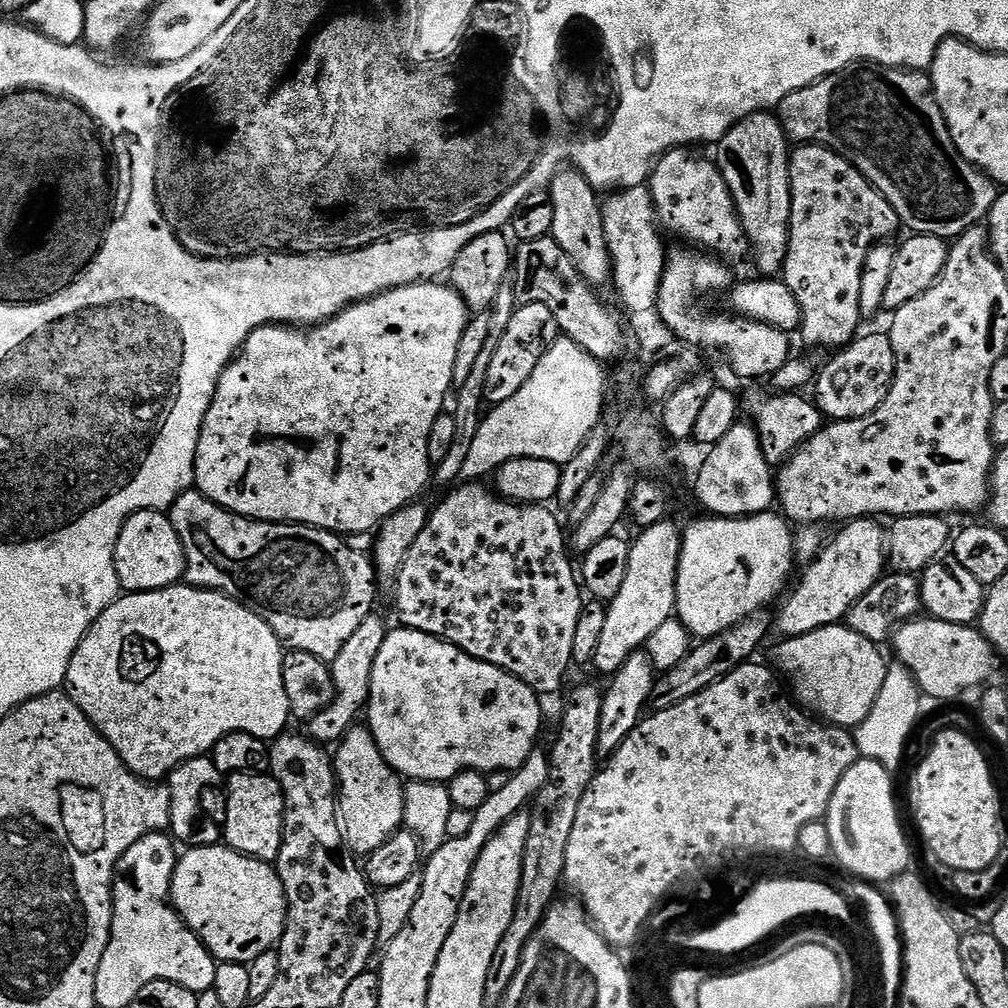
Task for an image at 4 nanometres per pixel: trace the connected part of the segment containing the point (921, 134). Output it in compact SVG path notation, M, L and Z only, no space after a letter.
M861 62L843 68L802 90L794 90L778 105L784 135L793 145L820 144L856 167L894 206L901 225L918 236L937 236L951 241L987 217L998 195L998 186L975 168L954 146L946 118L932 92L932 77L924 70L885 68Z

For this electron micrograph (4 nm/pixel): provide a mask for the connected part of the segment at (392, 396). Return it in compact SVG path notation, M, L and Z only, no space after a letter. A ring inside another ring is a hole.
M425 282L383 292L380 296L363 300L361 304L351 304L333 320L303 330L283 324L256 328L240 347L236 359L226 366L218 378L218 386L214 390L210 410L206 410L196 447L195 487L226 510L249 516L252 520L270 520L274 524L309 524L312 528L324 528L327 532L337 534L379 529L398 510L419 501L428 480L430 484L433 479L434 466L428 460L430 429L445 411L444 399L448 391L449 396L453 391L454 357L458 354L458 342L469 319L470 310L455 288L444 282Z

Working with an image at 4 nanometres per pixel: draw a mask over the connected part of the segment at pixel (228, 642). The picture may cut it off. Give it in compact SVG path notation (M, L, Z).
M174 584L170 588L154 590L153 592L130 592L121 595L100 615L90 626L87 636L82 638L78 650L74 650L74 658L68 667L68 673L64 679L66 694L86 718L108 739L110 746L122 758L122 762L135 776L143 780L153 782L163 781L171 776L174 769L180 764L186 763L199 756L207 756L219 740L226 738L226 734L245 732L254 734L254 738L265 742L271 742L277 736L285 735L288 720L293 719L290 710L290 698L286 698L286 682L282 678L284 658L286 652L280 639L246 606L242 606L236 600L223 596L220 592L210 592L206 588L192 588L189 584Z

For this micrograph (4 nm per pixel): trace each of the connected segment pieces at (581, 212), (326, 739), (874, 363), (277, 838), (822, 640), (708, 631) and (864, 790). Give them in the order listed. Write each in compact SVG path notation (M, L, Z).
M561 170L550 180L552 181L550 191L554 202L554 226L550 235L552 239L558 242L558 246L562 246L562 250L568 255L570 262L574 262L578 274L582 274L582 278L586 278L586 282L593 288L600 290L603 289L603 284L607 285L612 279L612 259L606 246L606 234L600 213L602 204L599 199L596 201L597 189L592 187L592 183L584 177L583 173L579 170L570 171L572 170Z
M373 612L368 615L355 630L353 637L342 646L342 651L338 658L331 661L332 681L335 684L336 696L326 710L322 710L318 715L307 721L306 732L311 739L321 746L335 745L343 740L348 729L361 719L362 711L367 707L369 698L370 682L373 676L374 661L378 658L378 652L382 648L382 643L388 633L388 625L379 617L379 613Z
M872 332L869 336L857 335L856 339L847 348L839 349L833 356L836 357L825 368L823 365L819 369L814 381L814 389L816 388L814 403L816 407L832 422L837 420L857 420L874 410L878 410L878 406L882 406L882 402L890 390L892 379L896 373L896 359L894 358L891 335L884 333L883 336L880 332Z
M263 771L234 772L227 777L226 822L222 825L222 840L227 847L255 860L274 862L282 846L284 833L284 791L271 774Z
M843 623L779 642L775 667L795 699L809 709L816 708L815 715L835 727L859 728L870 714L878 698L878 690L882 690L882 682L886 682L888 664L878 645L862 638L862 634L854 634L854 630Z
M769 510L757 516L726 518L705 515L703 519L696 520L689 528L683 529L680 538L682 550L676 575L675 615L696 638L722 634L745 620L747 616L767 609L768 603L783 590L784 583L792 572L792 564L794 565L792 551L794 532L783 515Z
M859 759L834 790L826 813L830 830L832 856L853 877L864 882L891 882L909 871L912 852L896 813L896 796L892 793L893 773L877 760Z

